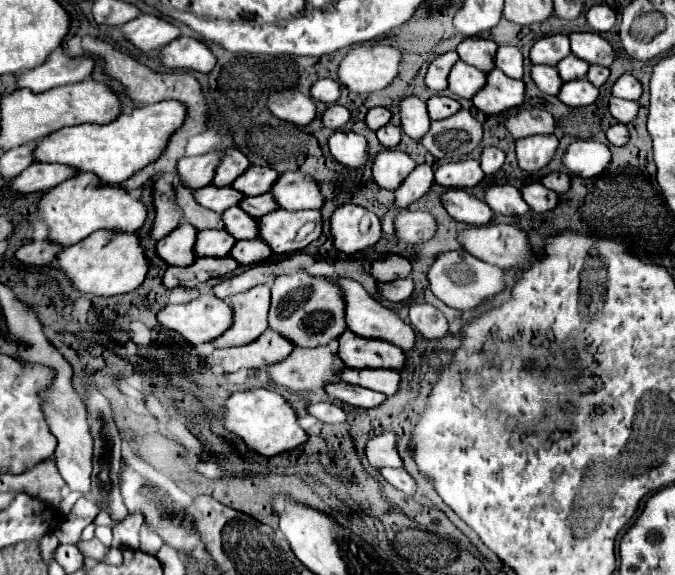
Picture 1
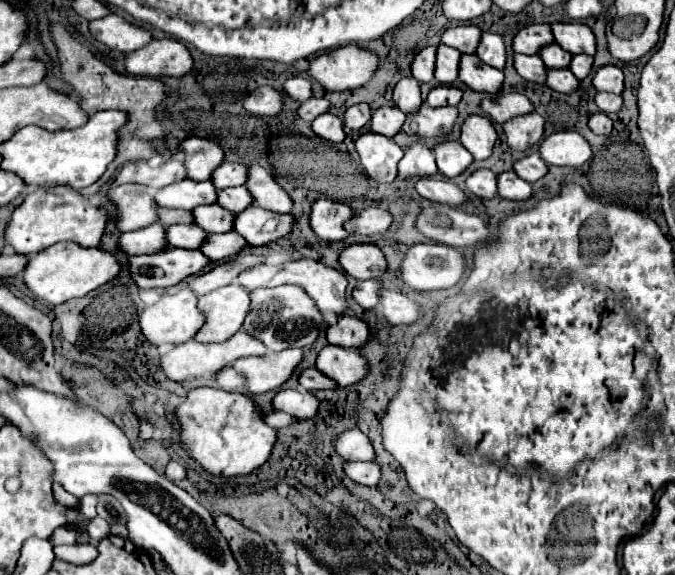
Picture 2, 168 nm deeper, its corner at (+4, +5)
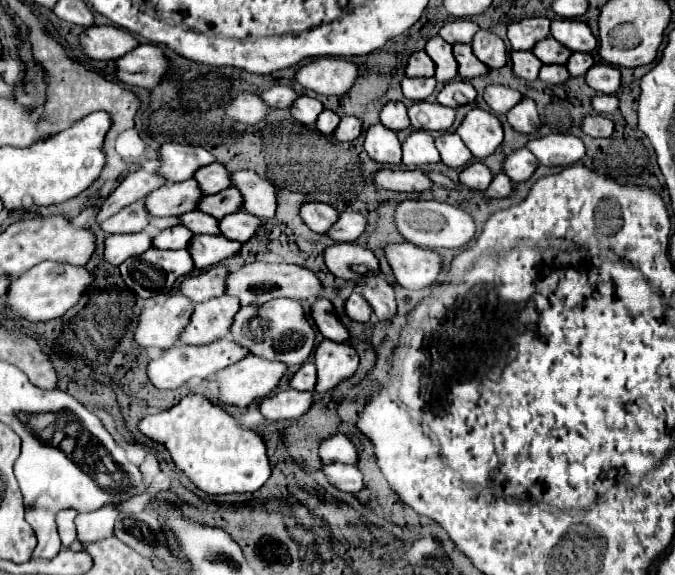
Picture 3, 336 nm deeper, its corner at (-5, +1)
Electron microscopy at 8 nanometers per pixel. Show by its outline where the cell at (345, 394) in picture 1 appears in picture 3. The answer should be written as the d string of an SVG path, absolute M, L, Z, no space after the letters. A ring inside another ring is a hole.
M304 363L296 375L290 379L290 387L296 391L310 391L314 393L316 389L316 369L314 363Z

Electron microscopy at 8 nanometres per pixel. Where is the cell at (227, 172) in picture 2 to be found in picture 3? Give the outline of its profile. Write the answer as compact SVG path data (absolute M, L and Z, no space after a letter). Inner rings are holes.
M212 163L208 167L202 167L200 171L196 171L194 177L200 183L200 187L204 187L204 195L214 195L232 187L230 171L222 163Z

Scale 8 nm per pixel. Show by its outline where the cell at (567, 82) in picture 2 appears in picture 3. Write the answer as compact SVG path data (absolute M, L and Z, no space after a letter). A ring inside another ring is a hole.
M542 65L540 69L540 79L550 85L562 85L568 81L568 77L568 69L560 65Z

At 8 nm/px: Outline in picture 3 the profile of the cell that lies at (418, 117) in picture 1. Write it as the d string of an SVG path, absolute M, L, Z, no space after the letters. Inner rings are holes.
M402 79L402 93L406 99L412 101L424 101L432 95L436 87L436 79Z

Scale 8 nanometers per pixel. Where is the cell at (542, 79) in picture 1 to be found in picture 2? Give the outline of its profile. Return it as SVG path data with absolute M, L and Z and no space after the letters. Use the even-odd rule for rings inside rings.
M515 53L513 55L513 65L515 65L515 71L525 81L533 81L533 83L539 83L539 85L545 83L547 67L543 65L539 55L519 55L519 53Z

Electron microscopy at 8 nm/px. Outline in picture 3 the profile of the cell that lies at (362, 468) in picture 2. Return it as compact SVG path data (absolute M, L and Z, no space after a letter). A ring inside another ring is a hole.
M330 463L324 467L326 479L338 487L340 491L348 493L358 493L364 489L362 481L362 471L356 465L346 465L346 463Z

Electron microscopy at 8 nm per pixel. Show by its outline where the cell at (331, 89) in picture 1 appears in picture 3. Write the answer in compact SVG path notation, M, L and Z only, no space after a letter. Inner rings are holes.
M272 85L268 91L260 95L272 109L288 109L294 105L294 101L300 97L298 91L294 91L290 85Z

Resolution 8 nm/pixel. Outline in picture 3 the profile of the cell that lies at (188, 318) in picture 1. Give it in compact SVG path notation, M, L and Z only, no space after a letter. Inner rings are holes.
M180 293L146 307L140 315L134 341L142 347L174 347L190 323L192 311L194 303Z

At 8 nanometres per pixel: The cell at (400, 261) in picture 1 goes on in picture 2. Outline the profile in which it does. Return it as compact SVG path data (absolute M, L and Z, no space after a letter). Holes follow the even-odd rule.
M353 243L339 253L339 263L343 271L357 281L379 279L387 269L387 261L383 251L377 245L361 245Z

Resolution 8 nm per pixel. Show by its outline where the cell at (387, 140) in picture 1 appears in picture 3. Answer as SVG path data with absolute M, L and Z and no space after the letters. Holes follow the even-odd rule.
M386 103L380 111L380 123L392 131L402 131L402 129L408 129L410 127L410 119L408 119L408 113L406 113L406 105L404 103Z

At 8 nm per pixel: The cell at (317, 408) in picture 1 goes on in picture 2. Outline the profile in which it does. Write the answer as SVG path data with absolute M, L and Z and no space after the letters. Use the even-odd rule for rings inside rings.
M283 389L273 397L273 409L285 411L297 419L313 419L319 411L319 399L305 389Z

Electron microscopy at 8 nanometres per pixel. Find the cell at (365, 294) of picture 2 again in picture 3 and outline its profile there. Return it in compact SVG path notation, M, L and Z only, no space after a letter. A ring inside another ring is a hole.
M352 293L346 301L346 313L354 321L370 321L372 307L360 293Z

